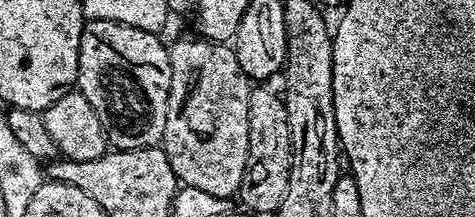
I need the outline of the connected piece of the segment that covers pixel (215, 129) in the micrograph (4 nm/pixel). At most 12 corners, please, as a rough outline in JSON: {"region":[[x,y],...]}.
{"region":[[178,40],[162,146],[183,186],[232,199],[252,87],[228,43]]}

